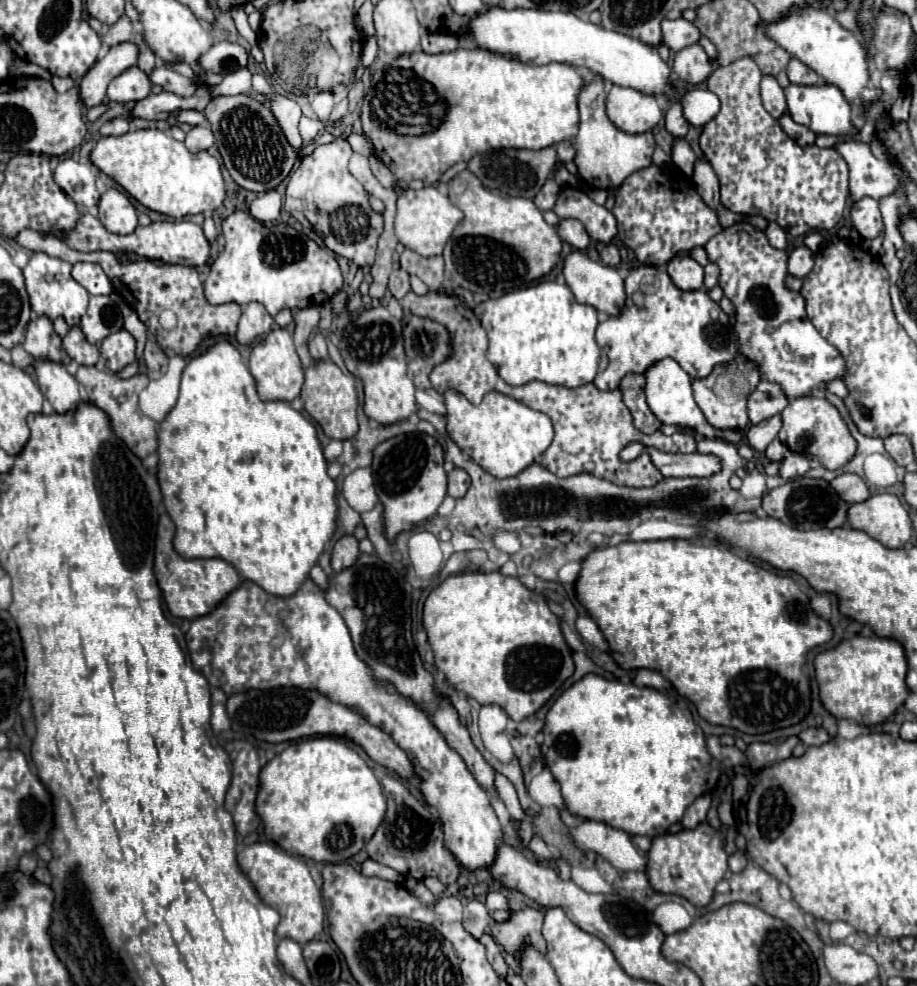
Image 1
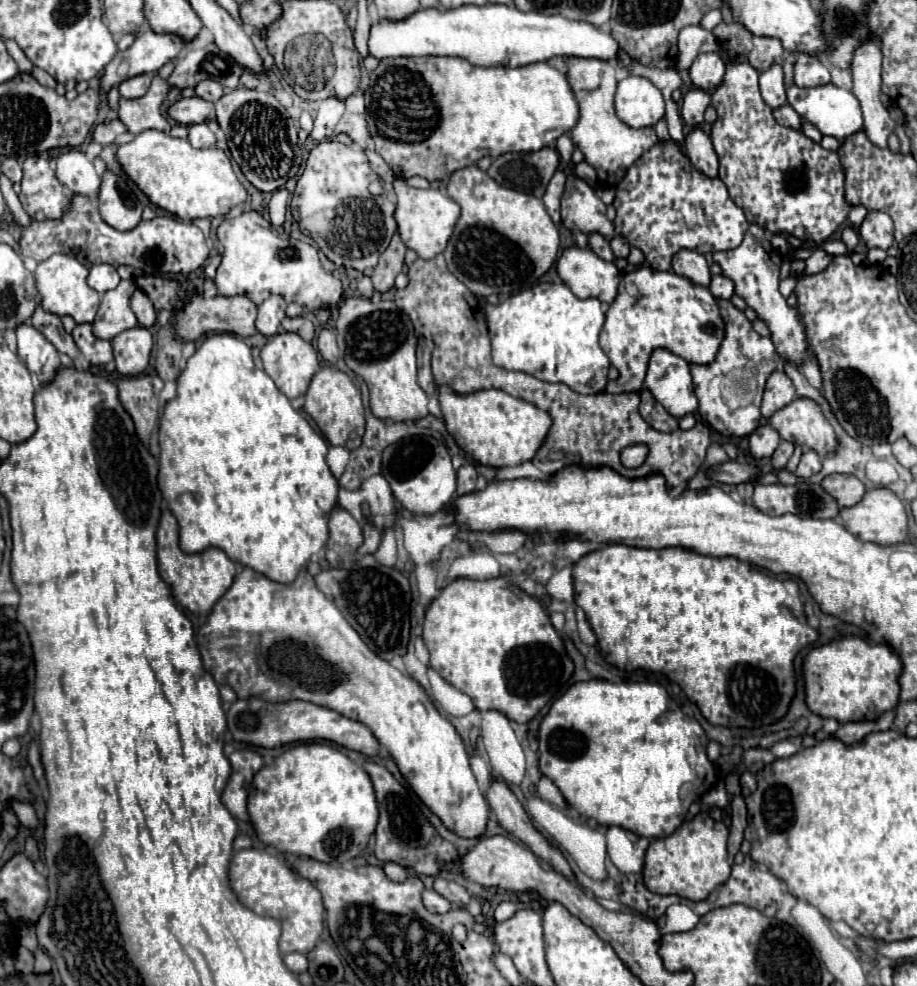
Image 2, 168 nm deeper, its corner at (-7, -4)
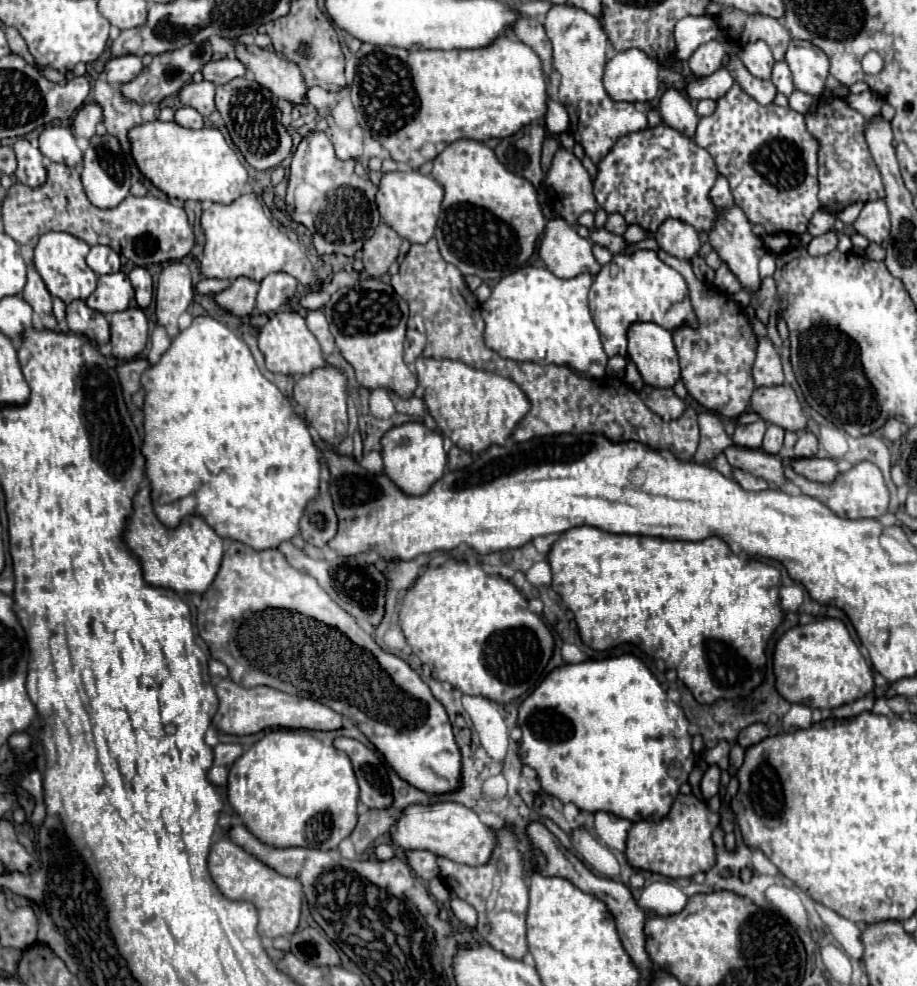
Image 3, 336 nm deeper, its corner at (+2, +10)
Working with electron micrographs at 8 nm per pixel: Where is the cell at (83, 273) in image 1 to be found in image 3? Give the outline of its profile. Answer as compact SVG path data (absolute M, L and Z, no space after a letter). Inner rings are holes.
M92 246L86 256L86 262L98 276L120 270L120 254L110 246Z

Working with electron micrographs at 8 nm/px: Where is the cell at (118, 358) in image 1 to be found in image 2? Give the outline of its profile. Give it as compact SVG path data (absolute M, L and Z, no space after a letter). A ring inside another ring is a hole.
M131 328L117 334L113 340L113 354L117 362L117 372L123 376L137 376L141 374L151 356L151 332L145 328Z

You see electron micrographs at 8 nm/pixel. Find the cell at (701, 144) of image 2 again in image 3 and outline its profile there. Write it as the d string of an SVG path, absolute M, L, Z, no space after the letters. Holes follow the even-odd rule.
M668 88L660 98L658 112L666 126L670 126L682 134L694 136L700 116L696 114L696 110L690 104L690 98L682 90Z

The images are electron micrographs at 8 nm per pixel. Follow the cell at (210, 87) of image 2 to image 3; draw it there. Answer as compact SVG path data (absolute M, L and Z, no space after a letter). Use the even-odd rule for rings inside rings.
M226 56L222 60L214 60L214 62L208 62L204 68L202 68L202 74L204 74L204 80L210 80L214 84L226 84L238 76L244 76L248 72L248 68L236 58L236 56Z

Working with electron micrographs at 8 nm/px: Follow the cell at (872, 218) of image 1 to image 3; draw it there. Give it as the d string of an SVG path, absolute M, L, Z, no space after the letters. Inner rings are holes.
M874 200L866 202L860 216L852 224L858 234L868 238L870 242L882 244L888 234L890 234L890 218L888 218L888 208L884 200Z

